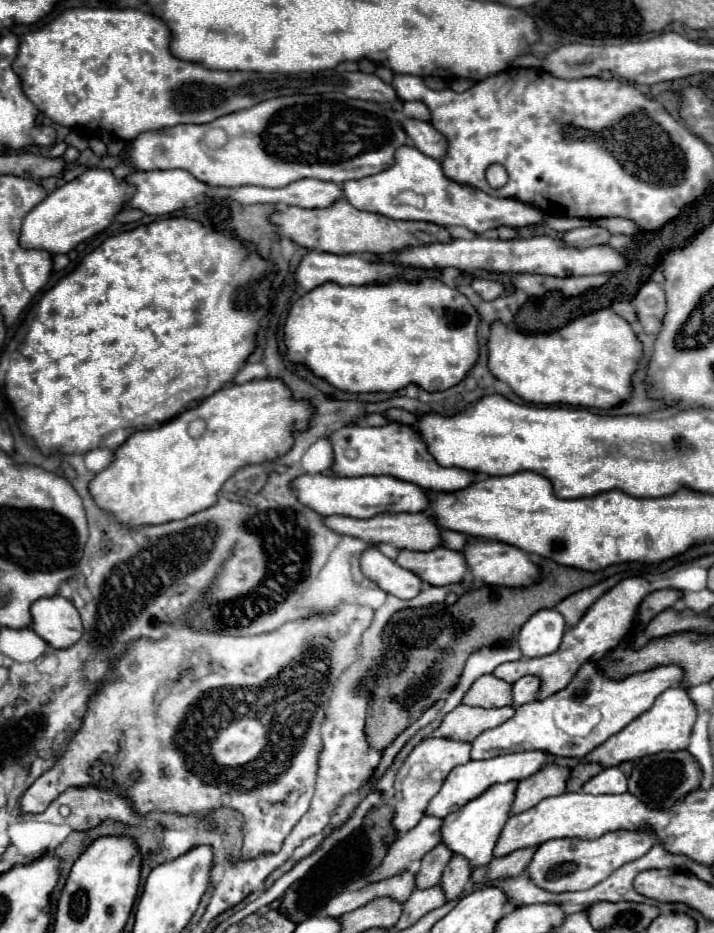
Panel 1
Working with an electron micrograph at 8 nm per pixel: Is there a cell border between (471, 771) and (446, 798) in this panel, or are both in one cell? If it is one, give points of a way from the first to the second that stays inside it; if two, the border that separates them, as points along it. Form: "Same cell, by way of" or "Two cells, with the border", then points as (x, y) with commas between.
Same cell, by way of (462, 792)

